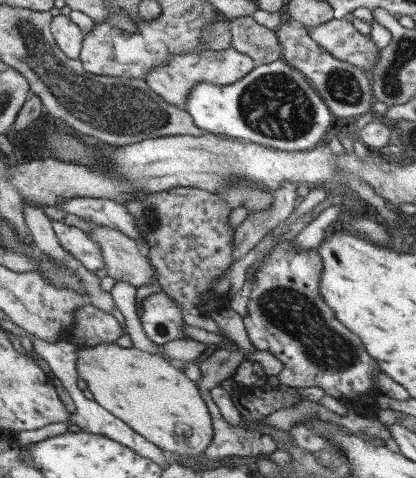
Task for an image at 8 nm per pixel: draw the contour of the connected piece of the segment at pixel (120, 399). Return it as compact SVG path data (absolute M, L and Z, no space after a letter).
M114 343L78 345L78 358L76 358L76 373L79 380L87 384L88 392L91 392L92 402L110 412L129 426L132 431L142 436L149 444L160 451L168 452L181 460L199 461L206 446L210 444L213 436L210 412L200 396L197 383L188 379L182 371L172 367L166 359L160 355L150 354L137 348L123 348Z

